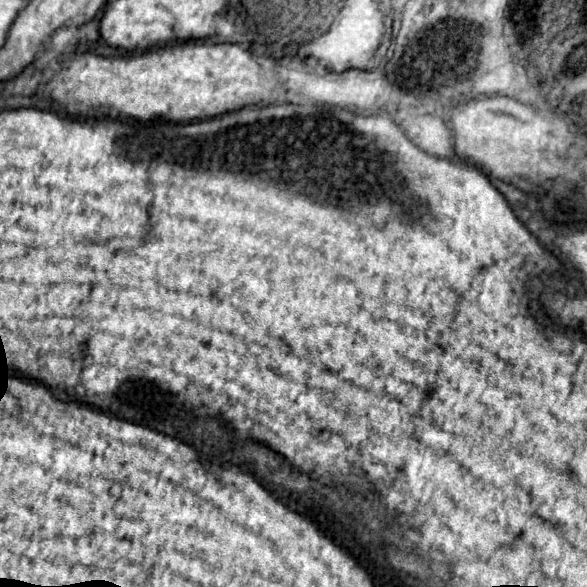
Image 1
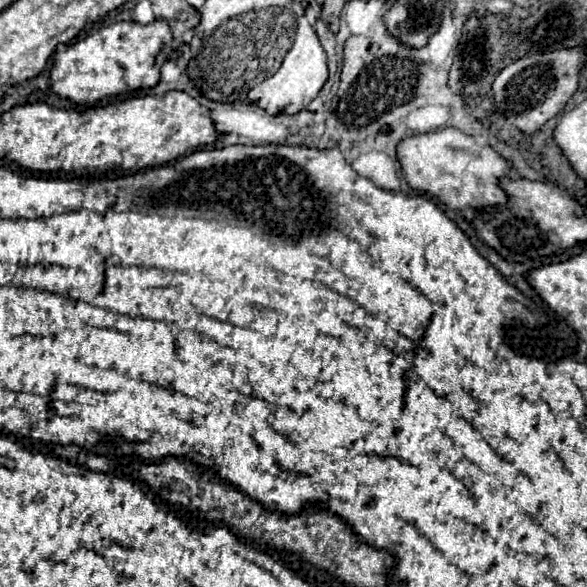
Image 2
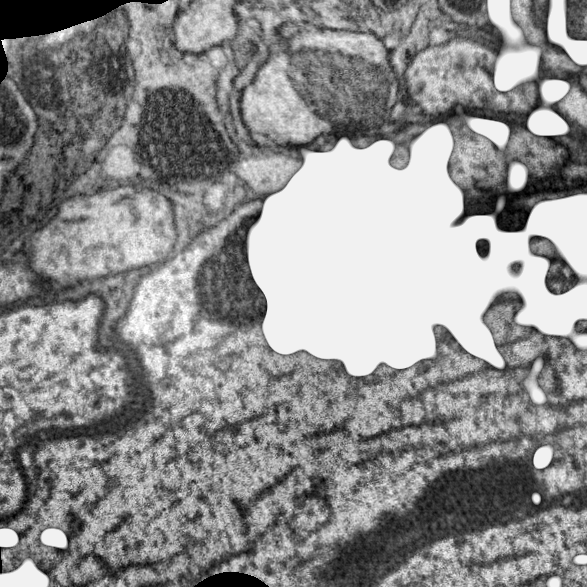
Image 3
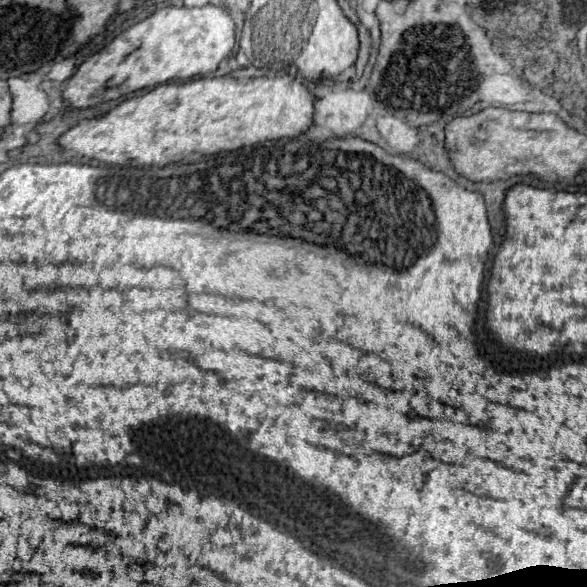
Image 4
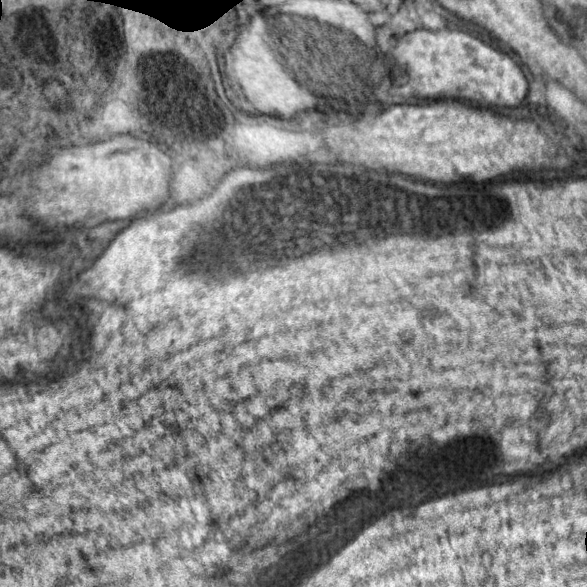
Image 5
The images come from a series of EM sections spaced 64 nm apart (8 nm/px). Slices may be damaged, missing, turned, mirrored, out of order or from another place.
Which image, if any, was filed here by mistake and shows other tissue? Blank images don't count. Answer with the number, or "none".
none

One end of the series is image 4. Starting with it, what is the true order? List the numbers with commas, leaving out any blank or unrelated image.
4, 3, 5, 1, 2

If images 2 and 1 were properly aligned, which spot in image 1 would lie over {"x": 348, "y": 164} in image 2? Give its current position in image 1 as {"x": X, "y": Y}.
{"x": 394, "y": 126}

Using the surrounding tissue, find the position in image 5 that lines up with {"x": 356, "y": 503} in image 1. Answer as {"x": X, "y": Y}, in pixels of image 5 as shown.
{"x": 261, "y": 557}

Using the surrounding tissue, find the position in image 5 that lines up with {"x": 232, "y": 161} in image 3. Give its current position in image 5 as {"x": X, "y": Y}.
{"x": 218, "y": 126}

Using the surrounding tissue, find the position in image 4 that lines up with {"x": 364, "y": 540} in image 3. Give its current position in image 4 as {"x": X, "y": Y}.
{"x": 302, "y": 493}

